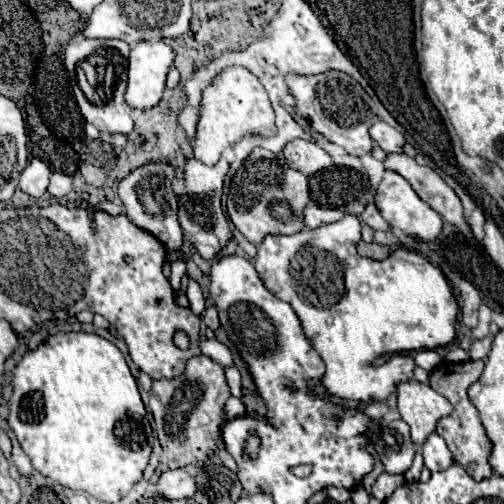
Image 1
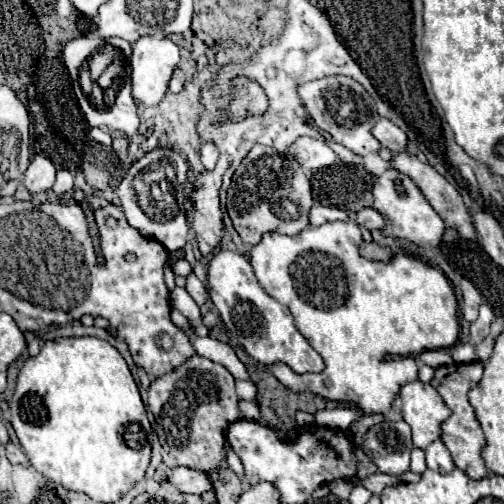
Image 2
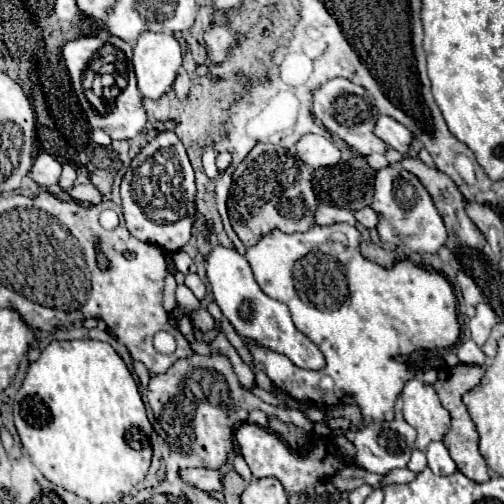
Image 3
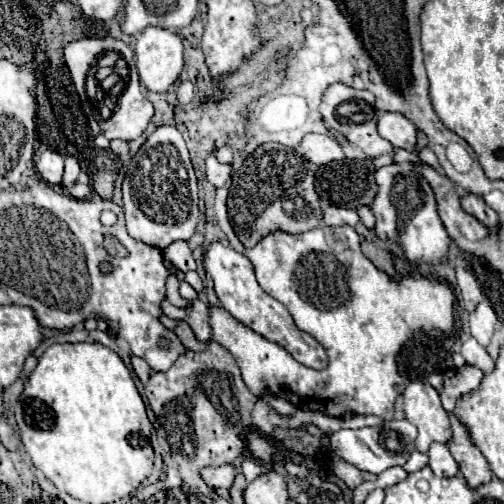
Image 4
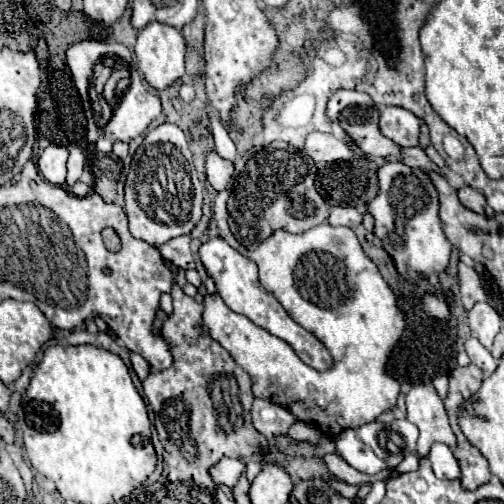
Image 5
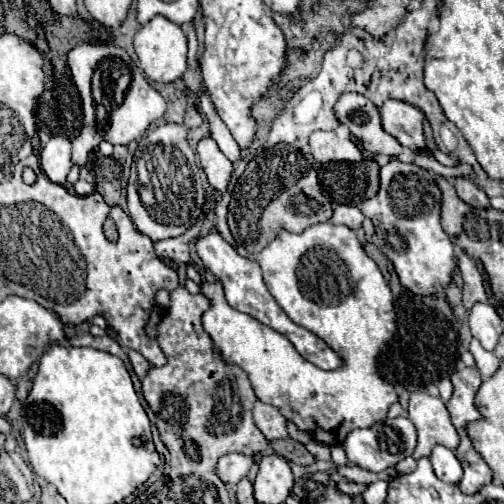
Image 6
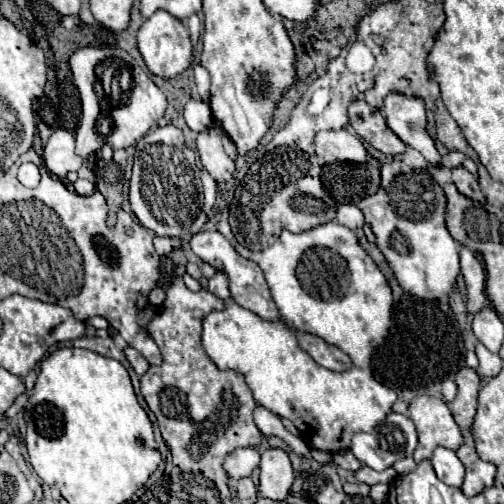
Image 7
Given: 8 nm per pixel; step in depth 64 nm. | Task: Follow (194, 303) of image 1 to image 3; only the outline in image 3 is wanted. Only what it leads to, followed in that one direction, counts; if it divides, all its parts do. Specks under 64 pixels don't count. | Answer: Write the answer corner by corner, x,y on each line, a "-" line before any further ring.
186,274
186,286
196,294
198,300
204,298
204,294
206,294
206,286
204,286
204,282
198,278
198,274

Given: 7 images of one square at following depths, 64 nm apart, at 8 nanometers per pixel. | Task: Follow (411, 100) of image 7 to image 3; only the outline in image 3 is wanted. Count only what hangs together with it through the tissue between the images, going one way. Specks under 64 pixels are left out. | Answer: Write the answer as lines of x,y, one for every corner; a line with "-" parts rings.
380,116
376,122
376,130
374,134
378,138
382,138
390,148
396,148
398,152
406,154
412,142
412,132
408,132
408,128
404,128
404,124
400,124
398,120
394,120
392,116

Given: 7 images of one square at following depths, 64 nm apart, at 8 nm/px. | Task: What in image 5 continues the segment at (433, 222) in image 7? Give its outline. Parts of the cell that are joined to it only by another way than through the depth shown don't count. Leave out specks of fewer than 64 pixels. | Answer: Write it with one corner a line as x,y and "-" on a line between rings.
386,162
380,170
378,170
378,180
380,180
380,190
378,196
368,202
366,210
372,214
374,218
374,234
382,240
382,248
392,256
396,270
400,272
400,276
404,280
412,280
416,282
418,278
428,278
430,274
442,274
448,268
448,260
450,260
450,252
452,252
452,244
448,242
448,238
442,232
440,226
440,218
438,218
438,192
430,180
430,176
420,170
420,168
410,168
402,162

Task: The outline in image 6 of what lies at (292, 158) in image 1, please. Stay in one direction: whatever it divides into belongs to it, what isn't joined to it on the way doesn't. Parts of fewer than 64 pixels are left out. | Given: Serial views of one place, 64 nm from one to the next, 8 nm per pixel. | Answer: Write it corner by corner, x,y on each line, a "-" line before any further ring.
314,132
310,136
310,150
318,162
362,162
362,148
350,140
340,138
336,132

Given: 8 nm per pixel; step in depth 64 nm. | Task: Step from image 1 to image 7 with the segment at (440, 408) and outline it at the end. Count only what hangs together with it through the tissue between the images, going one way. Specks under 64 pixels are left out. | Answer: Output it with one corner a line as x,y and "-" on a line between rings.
418,396
408,406
408,416
416,424
420,436
414,450
416,464
428,460
436,446
444,446
450,450
458,450
462,446
462,432
444,400
432,396

